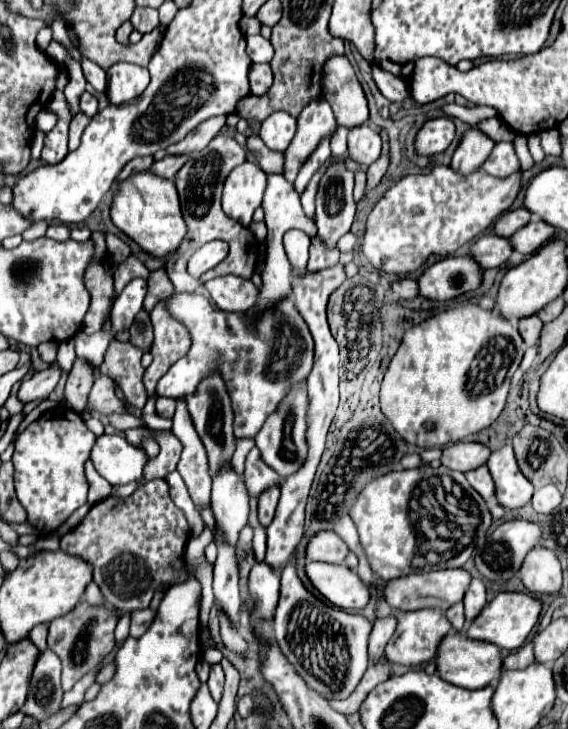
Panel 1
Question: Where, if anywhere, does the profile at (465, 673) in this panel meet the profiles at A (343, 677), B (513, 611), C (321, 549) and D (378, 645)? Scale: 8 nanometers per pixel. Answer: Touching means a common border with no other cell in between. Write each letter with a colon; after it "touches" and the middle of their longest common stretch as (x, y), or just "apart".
A: apart
B: touches (482, 640)
C: apart
D: apart

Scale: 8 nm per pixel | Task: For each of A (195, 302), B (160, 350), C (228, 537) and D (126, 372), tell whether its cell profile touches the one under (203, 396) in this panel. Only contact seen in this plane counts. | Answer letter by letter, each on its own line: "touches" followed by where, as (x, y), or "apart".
A: touches (228, 397)
B: apart
C: touches (221, 469)
D: apart

